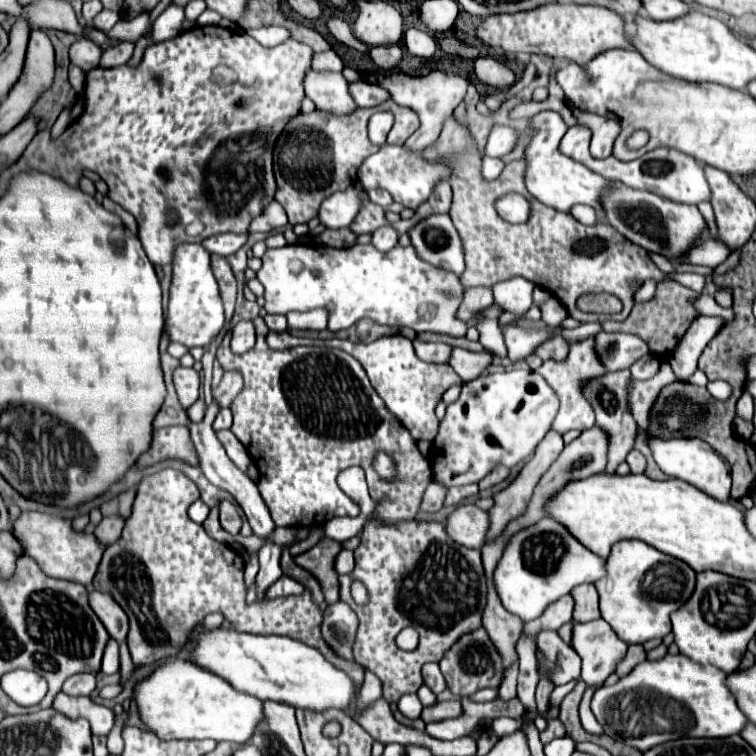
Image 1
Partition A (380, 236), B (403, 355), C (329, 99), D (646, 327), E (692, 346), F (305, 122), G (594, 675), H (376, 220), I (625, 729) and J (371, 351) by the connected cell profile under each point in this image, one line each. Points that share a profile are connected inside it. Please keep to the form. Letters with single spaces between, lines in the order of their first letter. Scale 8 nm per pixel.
A
B J
C
D
E
F
G
H
I

